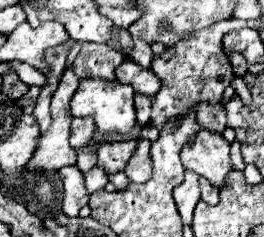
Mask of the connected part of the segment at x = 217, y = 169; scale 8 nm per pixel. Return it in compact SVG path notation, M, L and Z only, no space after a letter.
M200 130L192 144L182 150L182 164L186 170L208 178L216 188L228 184L228 174L232 172L230 144L208 130Z

